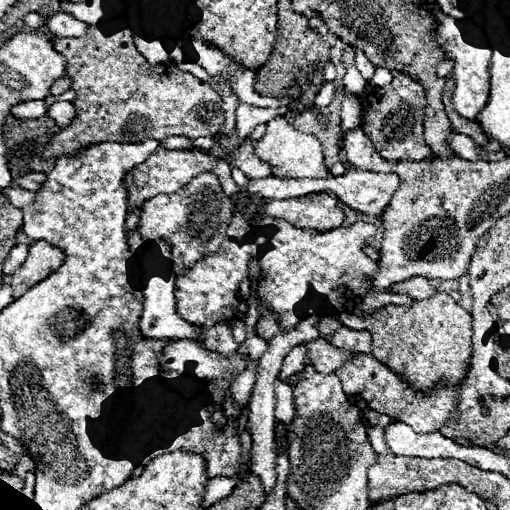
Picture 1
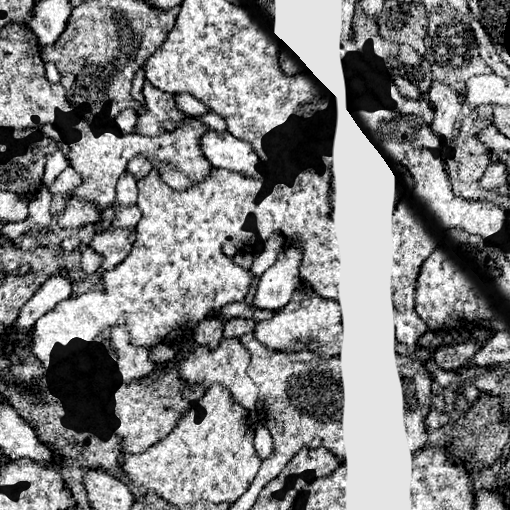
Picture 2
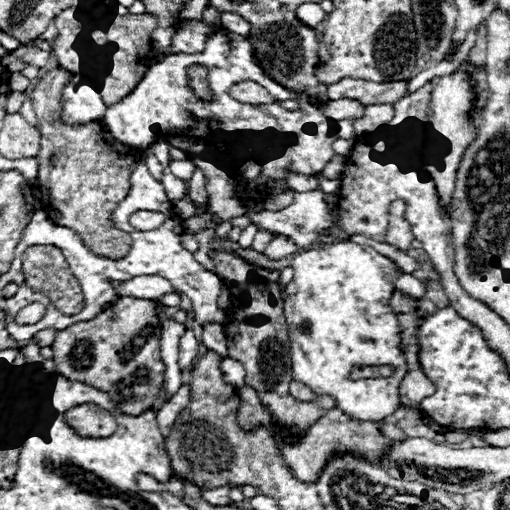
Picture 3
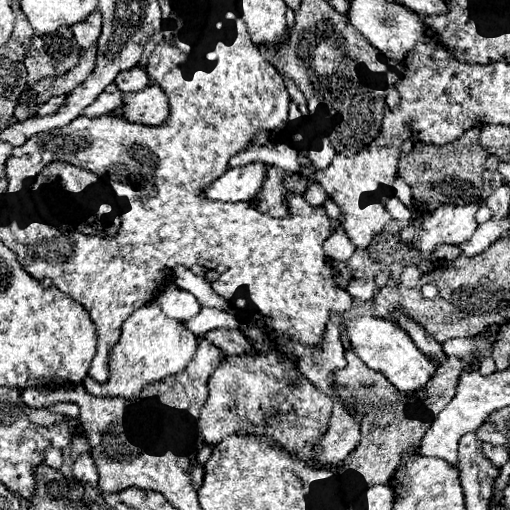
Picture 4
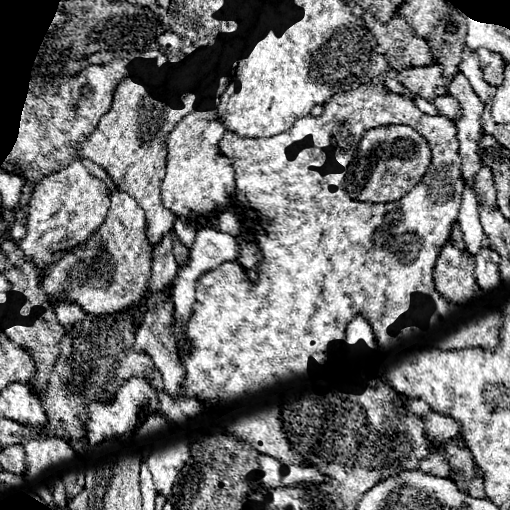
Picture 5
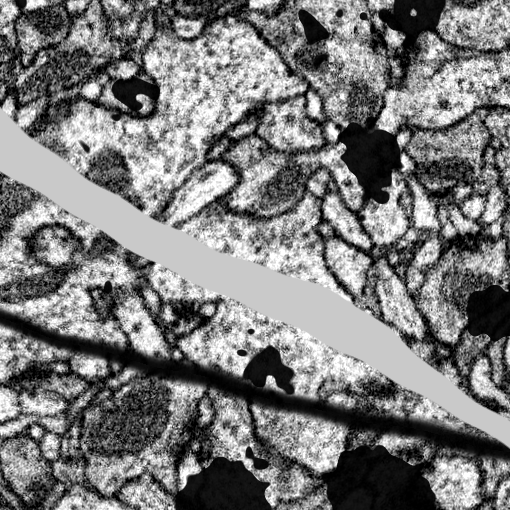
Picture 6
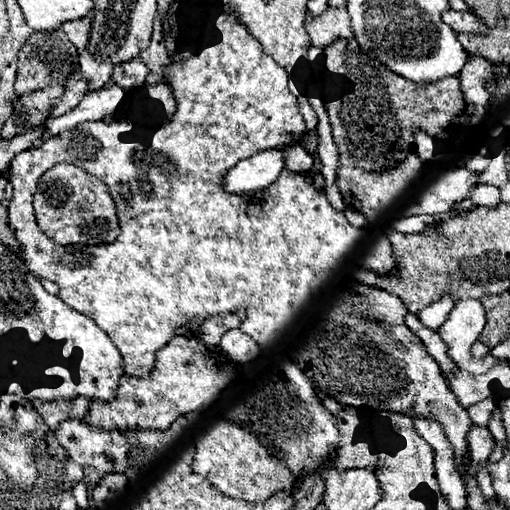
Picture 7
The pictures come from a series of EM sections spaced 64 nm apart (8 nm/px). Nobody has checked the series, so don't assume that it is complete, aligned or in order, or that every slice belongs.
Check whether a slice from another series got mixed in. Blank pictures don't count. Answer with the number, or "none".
3

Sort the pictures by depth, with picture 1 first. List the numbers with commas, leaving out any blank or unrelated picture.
1, 6, 2, 4, 5, 7

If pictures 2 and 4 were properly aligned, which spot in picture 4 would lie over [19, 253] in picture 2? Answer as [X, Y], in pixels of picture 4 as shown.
[434, 274]

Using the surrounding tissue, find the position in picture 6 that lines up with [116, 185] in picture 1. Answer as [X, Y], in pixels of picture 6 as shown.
[239, 95]

